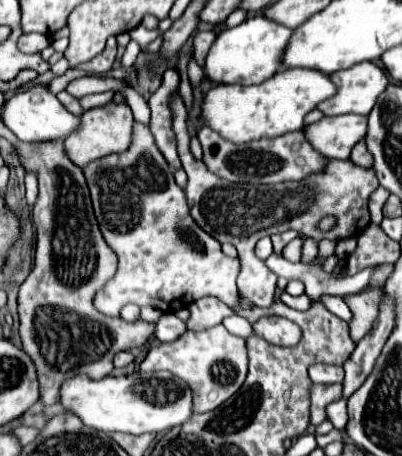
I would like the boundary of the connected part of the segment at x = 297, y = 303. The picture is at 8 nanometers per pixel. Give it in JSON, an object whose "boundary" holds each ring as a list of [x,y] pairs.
{"boundary":[[[282,292],[280,300],[291,308],[299,311],[305,311],[311,306],[311,300],[306,294],[302,294],[299,297],[289,295],[287,292]]]}

